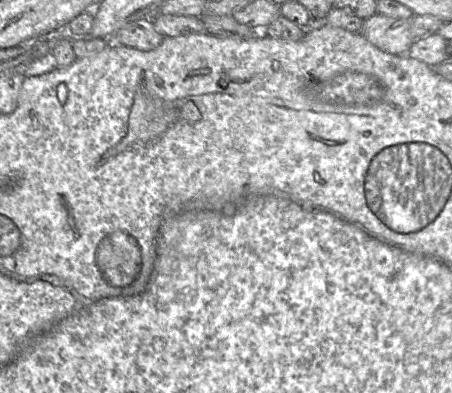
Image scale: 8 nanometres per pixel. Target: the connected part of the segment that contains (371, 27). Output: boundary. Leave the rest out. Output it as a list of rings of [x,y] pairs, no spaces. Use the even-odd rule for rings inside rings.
[[[378,13],[364,20],[359,33],[380,50],[393,55],[406,54],[414,42],[409,20]]]

